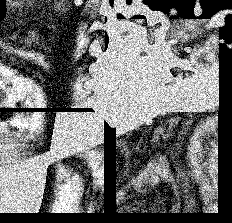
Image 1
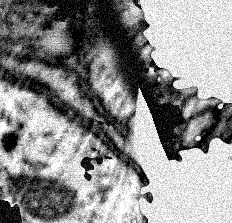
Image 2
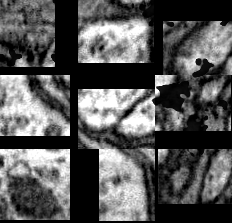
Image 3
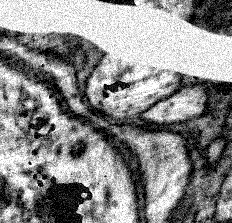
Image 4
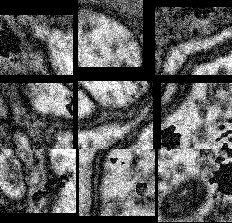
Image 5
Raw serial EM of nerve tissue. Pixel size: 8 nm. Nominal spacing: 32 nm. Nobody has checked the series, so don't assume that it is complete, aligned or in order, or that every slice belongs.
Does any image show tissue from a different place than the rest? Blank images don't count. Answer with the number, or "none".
none

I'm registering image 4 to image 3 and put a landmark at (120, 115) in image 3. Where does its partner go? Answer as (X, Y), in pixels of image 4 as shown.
(142, 110)

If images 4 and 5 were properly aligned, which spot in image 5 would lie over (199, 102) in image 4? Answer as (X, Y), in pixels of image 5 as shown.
(40, 95)

